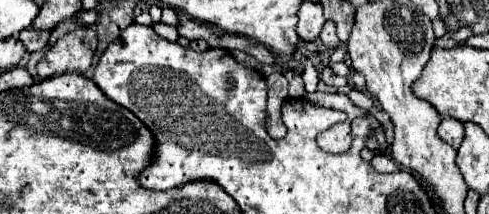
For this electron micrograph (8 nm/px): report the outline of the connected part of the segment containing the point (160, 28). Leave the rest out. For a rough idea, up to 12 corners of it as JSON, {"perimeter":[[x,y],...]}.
{"perimeter":[[156,22],[152,27],[158,35],[175,43],[179,34],[175,26]]}

